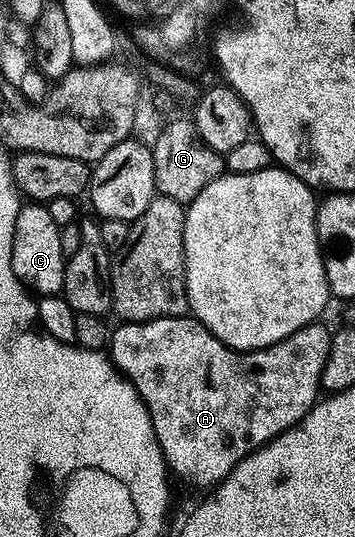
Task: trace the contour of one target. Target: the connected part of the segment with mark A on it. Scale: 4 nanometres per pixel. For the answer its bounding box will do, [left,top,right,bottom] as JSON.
[108,315,333,487]

